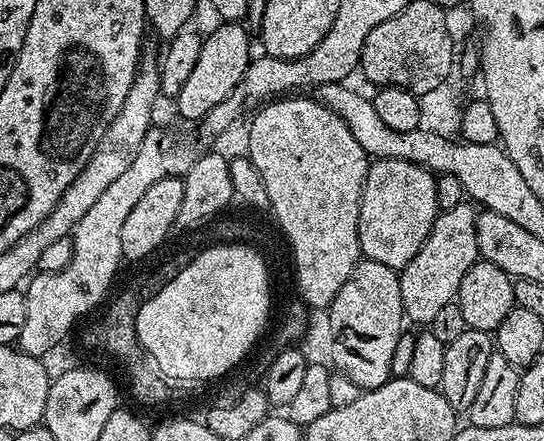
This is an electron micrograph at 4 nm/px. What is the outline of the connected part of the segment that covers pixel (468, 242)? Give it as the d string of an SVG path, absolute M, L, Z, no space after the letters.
M465 200L455 204L455 208L441 210L427 240L423 240L423 248L415 252L415 260L408 262L399 271L401 303L410 323L413 321L428 324L435 320L435 315L448 302L456 299L463 276L467 276L467 272L479 260L475 236L477 216L478 211Z

